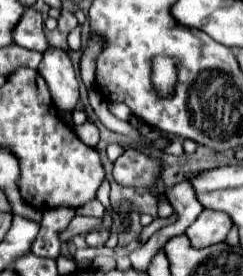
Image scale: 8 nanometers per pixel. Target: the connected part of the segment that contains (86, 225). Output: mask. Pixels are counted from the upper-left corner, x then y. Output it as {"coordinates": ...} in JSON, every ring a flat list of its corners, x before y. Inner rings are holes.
{"coordinates":[[76,215,76,217,72,219,70,227,60,235,60,239,62,239,62,241,68,241,68,239,74,237,74,235,88,233,88,231,92,231,92,229,98,229,102,223,104,223,104,217,80,217,80,215]]}

